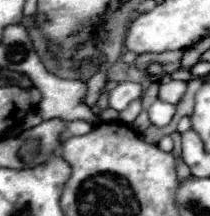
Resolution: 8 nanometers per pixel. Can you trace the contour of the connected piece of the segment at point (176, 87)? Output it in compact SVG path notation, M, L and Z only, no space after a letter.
M171 81L167 85L161 83L159 85L159 97L163 101L169 101L169 103L179 103L179 99L185 93L185 89L187 89L187 83L185 81Z

